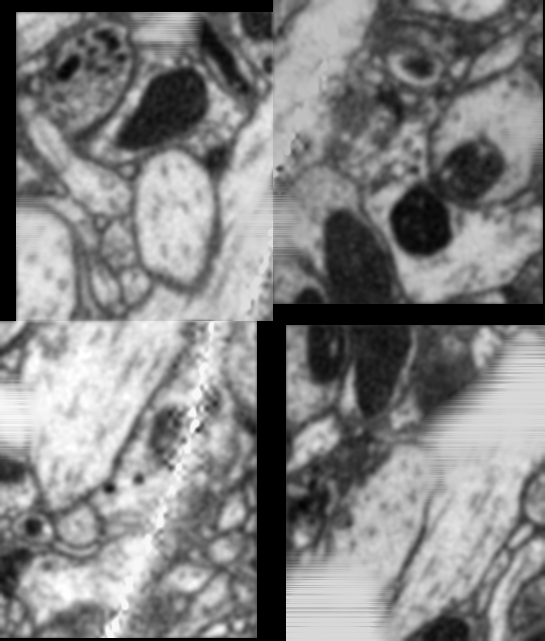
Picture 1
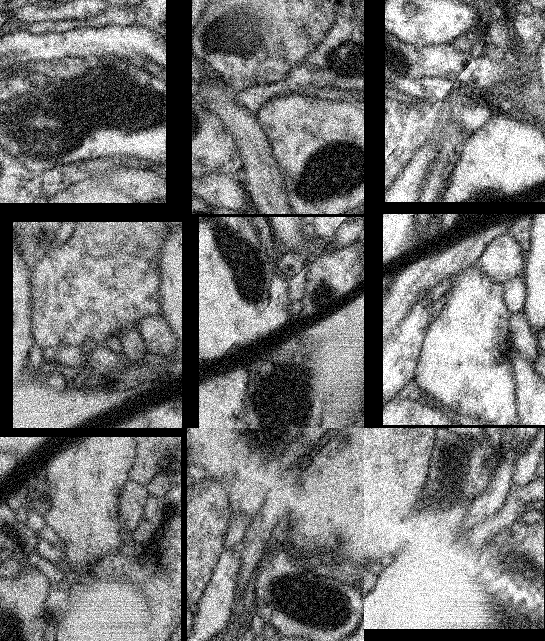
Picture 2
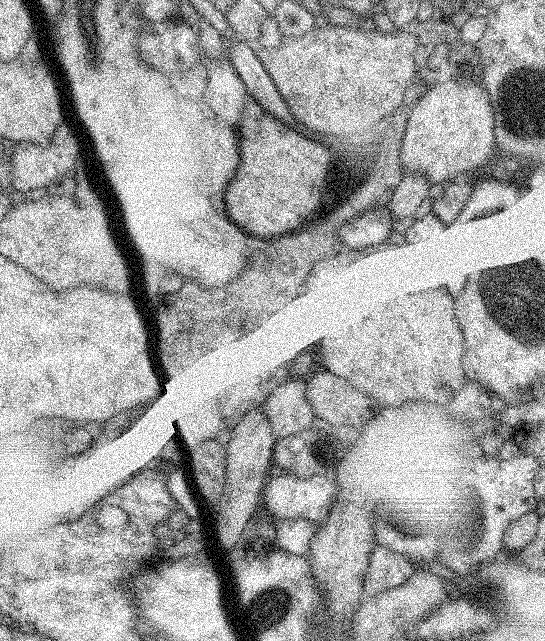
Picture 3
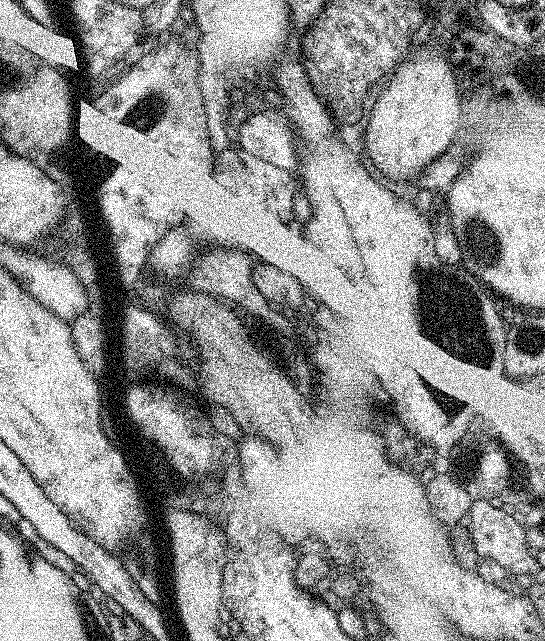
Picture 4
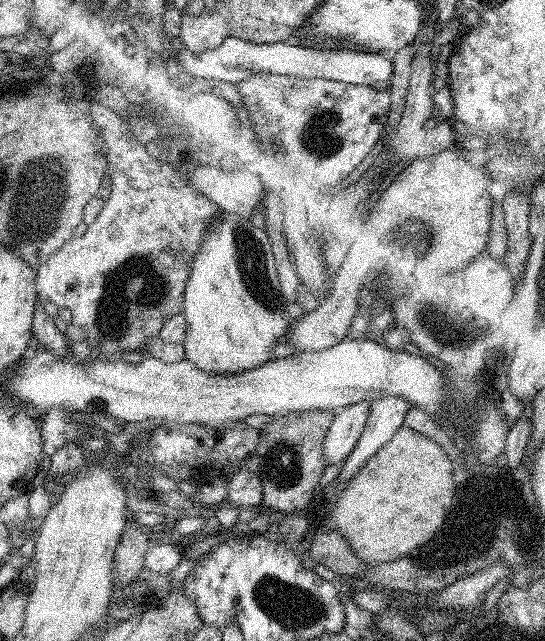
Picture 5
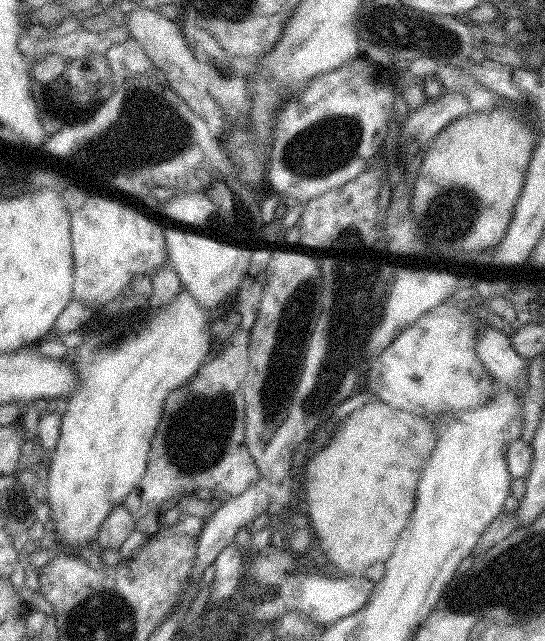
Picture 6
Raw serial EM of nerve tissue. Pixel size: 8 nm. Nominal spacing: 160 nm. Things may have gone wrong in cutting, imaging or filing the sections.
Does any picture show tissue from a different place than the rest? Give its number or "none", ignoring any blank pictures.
3

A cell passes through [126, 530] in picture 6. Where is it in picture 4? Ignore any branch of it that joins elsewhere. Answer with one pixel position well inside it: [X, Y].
[447, 502]

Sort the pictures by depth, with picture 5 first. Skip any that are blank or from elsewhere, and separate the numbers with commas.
5, 2, 6, 1, 4

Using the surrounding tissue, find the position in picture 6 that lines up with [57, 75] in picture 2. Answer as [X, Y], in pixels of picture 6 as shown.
[89, 117]

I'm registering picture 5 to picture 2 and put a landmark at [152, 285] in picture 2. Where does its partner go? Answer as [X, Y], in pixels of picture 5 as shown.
[168, 258]

